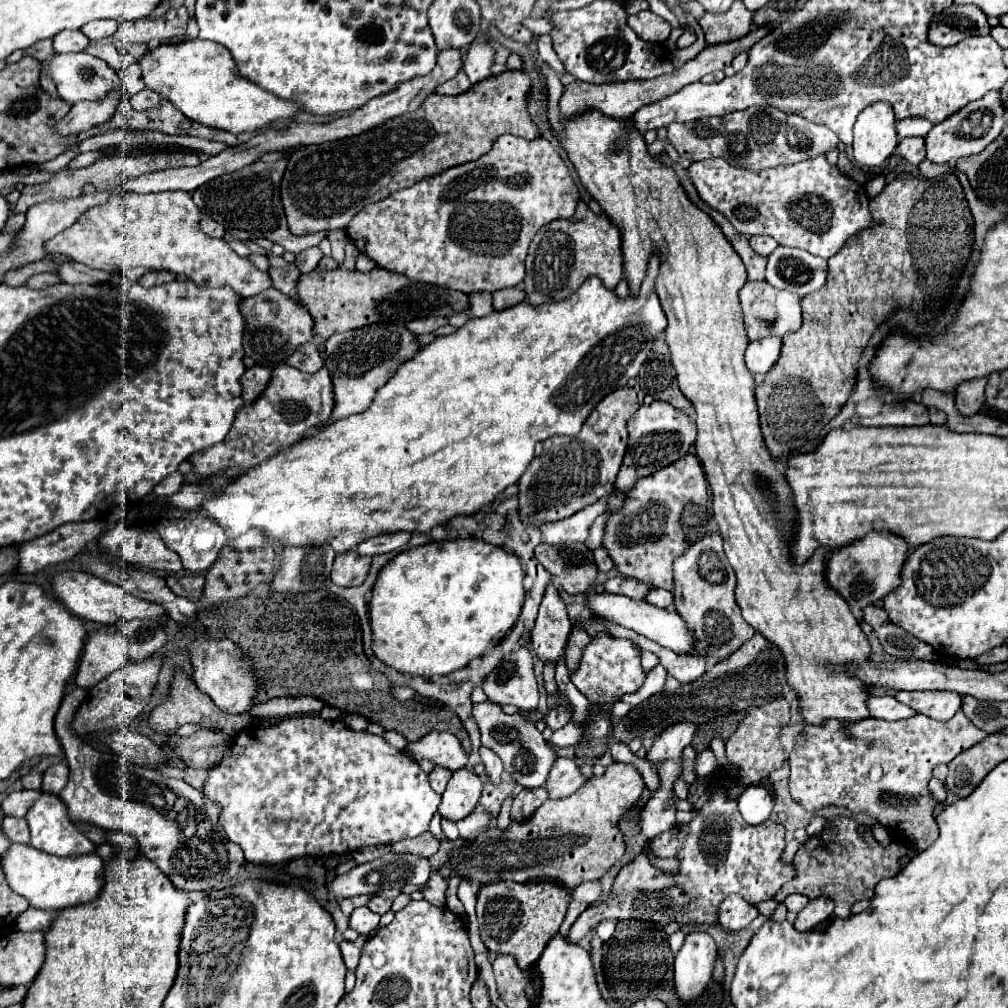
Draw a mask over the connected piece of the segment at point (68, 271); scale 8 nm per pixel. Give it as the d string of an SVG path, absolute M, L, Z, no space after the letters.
M64 262L58 270L62 282L66 284L104 284L108 282L110 274L96 270L96 268L88 268L86 264L80 262Z

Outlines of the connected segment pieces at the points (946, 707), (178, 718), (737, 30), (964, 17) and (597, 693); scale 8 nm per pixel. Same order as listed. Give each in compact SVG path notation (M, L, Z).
M896 692L896 700L934 720L950 720L962 706L956 692Z
M176 670L174 672L174 678L170 682L170 692L168 692L168 698L158 704L152 714L150 714L150 726L162 734L168 734L168 732L174 732L178 730L182 724L188 724L188 722L196 722L196 724L202 724L206 728L218 728L222 730L224 734L228 736L236 736L238 732L242 732L250 722L252 722L252 716L250 714L244 714L244 716L232 716L228 712L222 712L220 708L216 708L216 704L210 700L210 696L206 696L204 692L198 690L198 686L194 684L194 680L184 674L182 670Z
M736 2L732 4L732 8L724 14L710 14L706 12L700 20L698 20L706 44L714 46L714 44L724 44L724 42L732 42L738 40L742 36L746 36L752 28L752 12L744 8L744 4Z
M952 4L944 12L932 18L928 28L928 40L936 46L954 46L956 42L974 36L988 34L990 26L986 14L976 6Z
M598 632L584 648L578 668L570 672L570 680L590 702L612 704L624 694L636 692L644 684L646 672L640 664L640 648L628 638L616 638L610 632Z

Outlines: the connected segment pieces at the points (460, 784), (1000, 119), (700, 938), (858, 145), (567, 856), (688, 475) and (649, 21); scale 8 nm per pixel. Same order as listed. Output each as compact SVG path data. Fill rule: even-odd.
M468 768L456 770L442 794L438 812L442 814L442 818L458 822L476 808L480 794L482 794L482 780Z
M988 92L984 98L966 104L960 112L952 114L948 120L936 124L926 134L926 158L934 164L946 164L958 158L974 156L984 150L992 140L996 140L1004 128L1004 106L1000 100L1000 92Z
M692 932L686 936L684 946L674 958L674 992L682 1002L694 1002L706 992L706 988L712 982L712 968L714 968L716 956L718 956L718 948L708 934Z
M872 104L854 124L854 160L860 166L880 166L898 146L896 118L888 104Z
M614 762L604 776L592 776L580 790L560 800L546 800L528 820L510 822L506 832L488 828L484 838L462 842L450 852L450 870L462 880L490 884L496 880L556 880L574 890L582 882L598 880L624 856L618 818L640 800L644 780L630 764Z
M692 454L682 456L668 468L660 468L652 476L644 476L644 480L636 480L634 488L624 494L624 504L612 510L606 520L602 546L614 560L614 568L622 576L636 578L648 586L672 590L672 562L690 546L682 514L690 506L706 508L708 500L708 482L702 464Z
M650 10L628 16L628 26L646 42L664 42L670 36L670 24Z

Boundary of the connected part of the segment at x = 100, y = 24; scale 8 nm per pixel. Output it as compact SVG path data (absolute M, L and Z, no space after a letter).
M94 20L94 22L88 22L84 24L84 28L80 28L90 40L100 40L100 38L106 38L106 36L112 36L118 28L118 22L114 20Z

